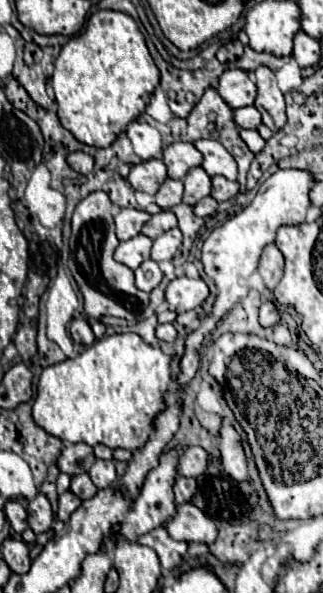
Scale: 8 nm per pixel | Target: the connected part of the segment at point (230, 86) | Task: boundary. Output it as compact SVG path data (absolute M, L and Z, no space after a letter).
M225 70L219 78L219 96L235 110L241 106L251 106L257 96L257 86L247 76L245 70Z

